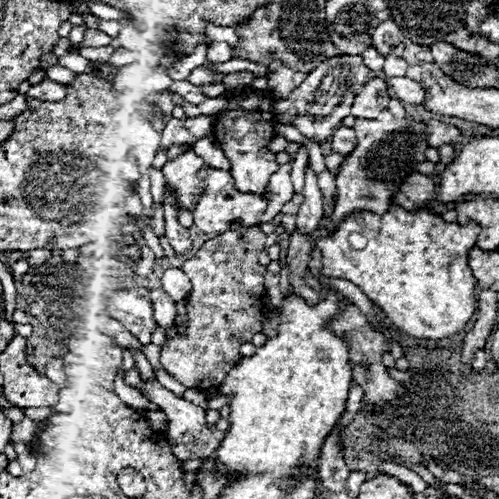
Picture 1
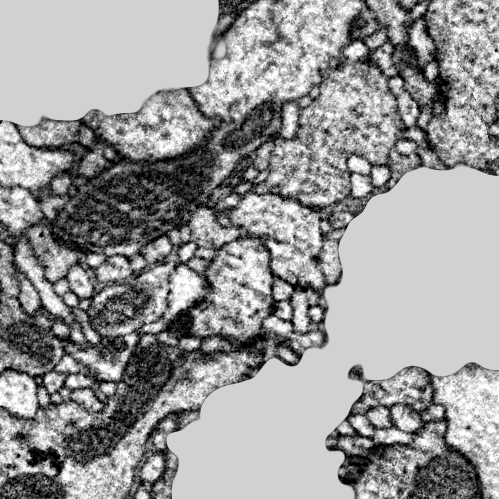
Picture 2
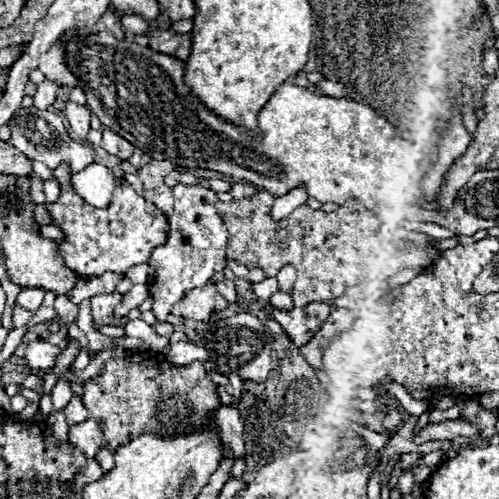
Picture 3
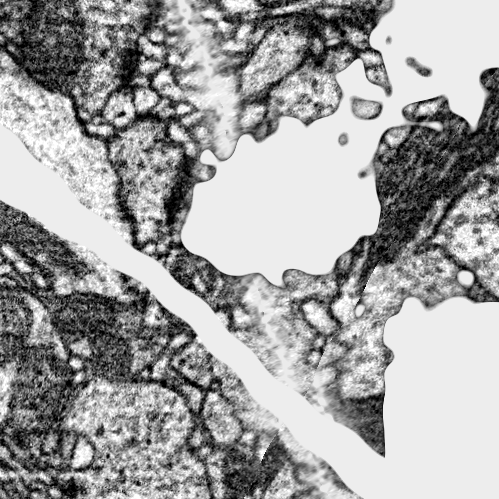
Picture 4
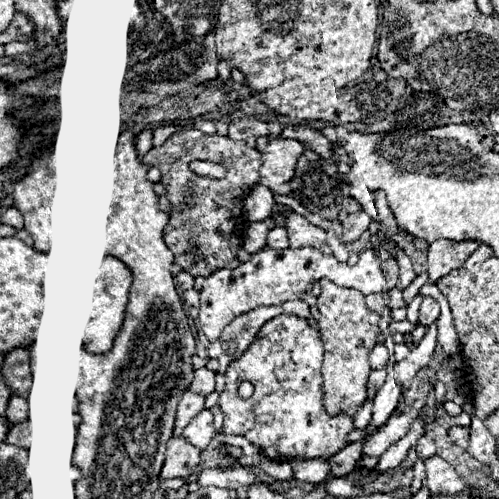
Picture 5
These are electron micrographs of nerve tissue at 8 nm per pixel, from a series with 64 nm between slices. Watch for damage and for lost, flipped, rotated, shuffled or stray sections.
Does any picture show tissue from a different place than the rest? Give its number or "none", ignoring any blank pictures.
none

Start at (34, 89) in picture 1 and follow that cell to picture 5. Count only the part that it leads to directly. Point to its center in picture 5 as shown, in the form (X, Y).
(428, 311)

